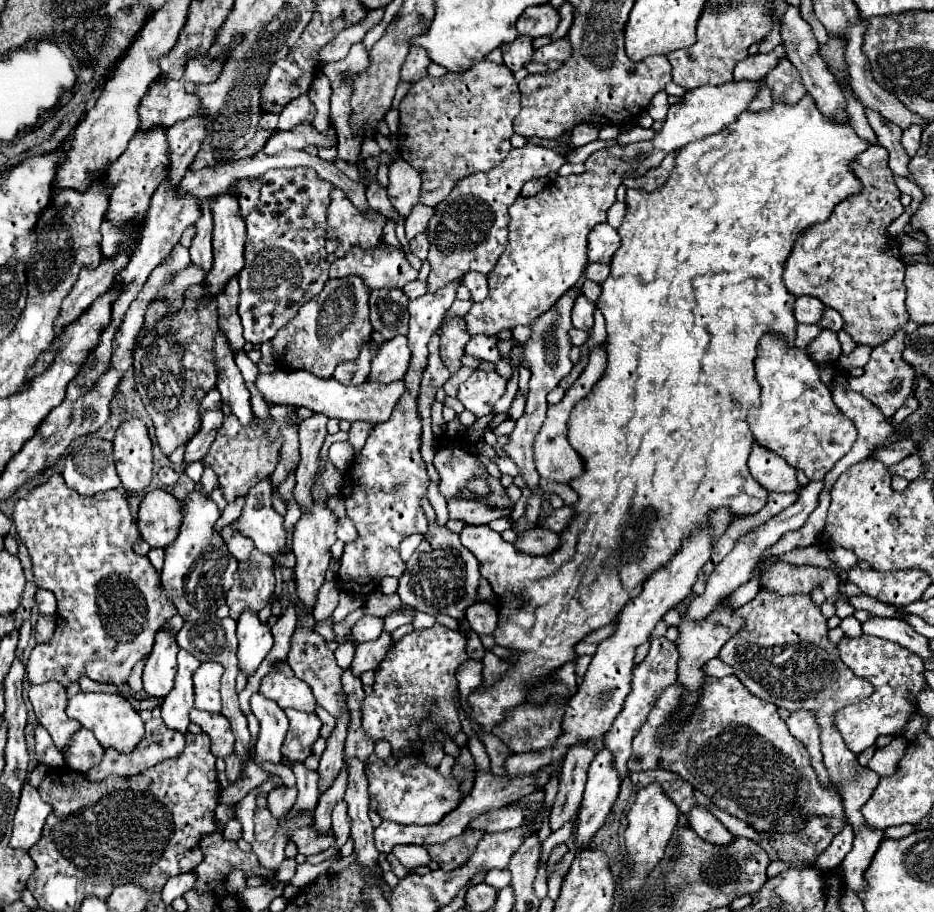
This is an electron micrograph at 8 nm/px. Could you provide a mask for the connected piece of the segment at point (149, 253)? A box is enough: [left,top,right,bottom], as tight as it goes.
[79,179,201,383]

